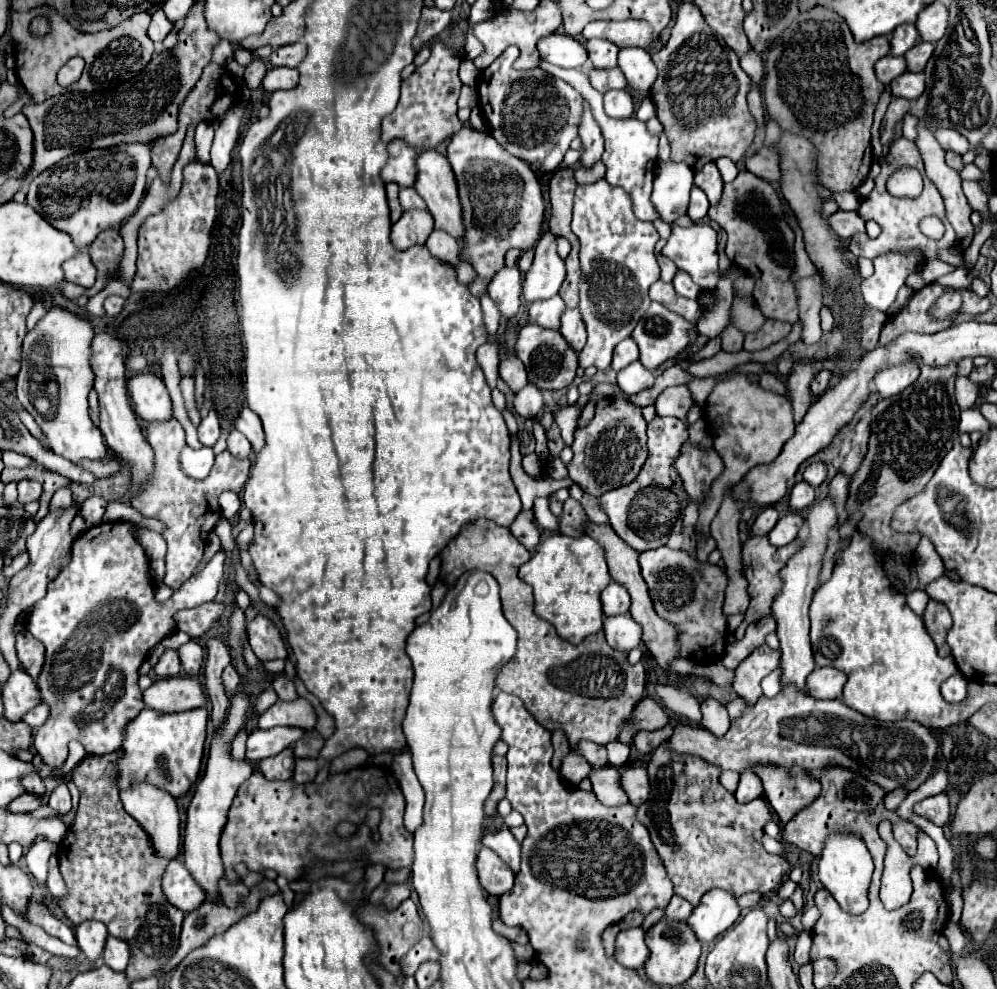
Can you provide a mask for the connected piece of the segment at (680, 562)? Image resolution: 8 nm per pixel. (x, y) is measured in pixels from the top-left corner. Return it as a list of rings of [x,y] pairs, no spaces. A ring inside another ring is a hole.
[[[657,547],[641,553],[639,565],[649,587],[655,613],[679,631],[679,657],[699,665],[719,661],[727,647],[727,617],[723,613],[727,575],[723,567],[701,563],[689,557],[687,551],[675,551],[669,547]]]

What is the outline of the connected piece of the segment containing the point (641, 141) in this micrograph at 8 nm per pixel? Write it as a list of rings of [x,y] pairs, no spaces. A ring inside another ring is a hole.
[[[541,63],[541,69],[555,75],[555,77],[561,77],[565,81],[569,81],[585,99],[587,103],[591,103],[591,113],[595,117],[595,121],[599,123],[601,127],[601,133],[605,137],[605,153],[603,153],[603,163],[607,165],[607,183],[611,183],[613,187],[623,187],[626,191],[626,187],[629,190],[630,197],[633,202],[633,211],[635,216],[643,221],[653,221],[657,219],[659,215],[655,215],[655,209],[651,207],[651,183],[653,183],[653,175],[655,175],[655,163],[657,163],[657,139],[651,137],[647,133],[647,127],[645,123],[641,123],[639,119],[631,117],[631,119],[611,119],[605,115],[603,111],[603,95],[599,91],[595,91],[585,75],[585,71],[569,71],[569,69],[559,69],[551,63]]]

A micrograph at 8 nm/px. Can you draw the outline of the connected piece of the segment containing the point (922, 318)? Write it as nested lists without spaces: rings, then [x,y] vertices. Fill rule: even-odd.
[[[929,283],[927,287],[923,287],[921,291],[915,291],[915,295],[911,297],[909,305],[903,307],[897,315],[889,317],[887,325],[881,331],[879,337],[879,345],[887,345],[891,343],[895,337],[899,337],[905,331],[913,331],[913,333],[937,333],[943,327],[951,327],[953,319],[931,319],[929,317],[929,307],[931,303],[935,303],[935,299],[947,291],[947,287],[941,287],[939,283]]]

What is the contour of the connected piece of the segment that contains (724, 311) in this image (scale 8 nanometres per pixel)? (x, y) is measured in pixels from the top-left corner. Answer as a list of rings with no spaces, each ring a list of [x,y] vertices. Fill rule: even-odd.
[[[735,269],[735,273],[729,279],[719,281],[719,285],[717,285],[719,299],[717,299],[715,307],[711,311],[705,311],[703,317],[699,317],[699,321],[697,321],[699,331],[703,331],[703,335],[707,335],[709,339],[717,337],[729,325],[729,309],[731,309],[733,301],[733,281],[737,275],[739,275],[739,269]]]

